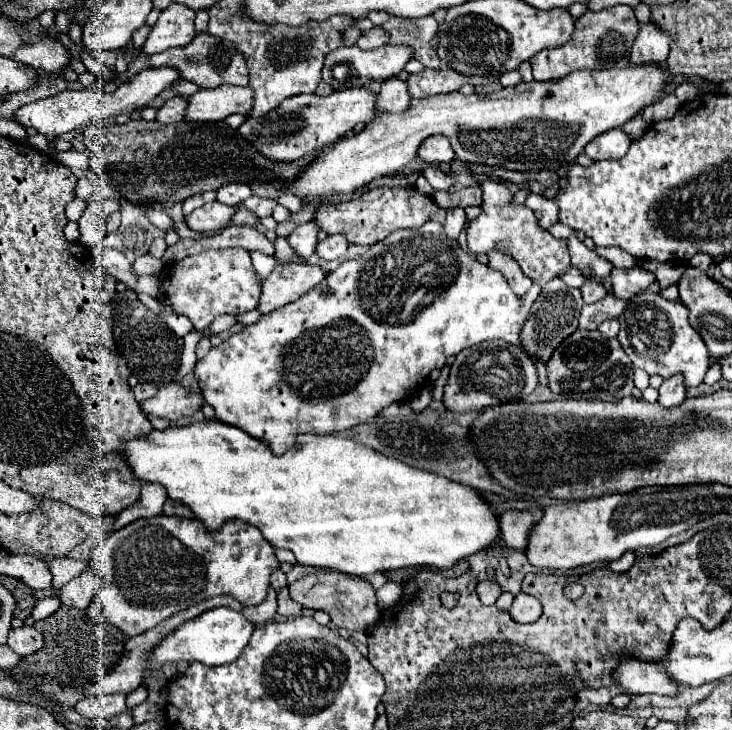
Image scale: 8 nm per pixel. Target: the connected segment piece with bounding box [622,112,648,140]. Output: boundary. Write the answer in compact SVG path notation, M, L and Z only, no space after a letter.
M638 112L632 120L628 120L628 124L622 124L622 130L628 134L628 138L630 138L630 140L638 140L638 138L644 134L646 126L648 126L648 124L644 122L642 112Z

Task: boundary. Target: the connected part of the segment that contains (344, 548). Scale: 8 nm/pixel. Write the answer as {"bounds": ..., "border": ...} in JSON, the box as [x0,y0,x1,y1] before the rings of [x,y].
{"bounds":[116,420,500,576],"border":[[[200,420],[200,422],[192,422],[186,426],[174,426],[170,424],[164,430],[156,430],[152,428],[148,432],[148,436],[130,440],[126,444],[122,444],[120,448],[116,448],[116,452],[124,454],[126,464],[132,466],[132,474],[142,480],[142,482],[154,482],[166,488],[166,494],[170,500],[174,502],[182,502],[186,504],[194,514],[196,520],[200,520],[208,530],[216,532],[220,530],[228,520],[242,520],[246,524],[254,524],[256,528],[260,528],[262,536],[274,546],[274,548],[286,548],[290,552],[294,552],[296,560],[304,566],[314,566],[314,568],[330,568],[336,572],[346,572],[350,576],[362,576],[362,574],[372,574],[372,572],[386,572],[386,570],[396,570],[396,568],[412,568],[412,566],[436,566],[436,568],[450,568],[452,564],[456,564],[460,558],[470,556],[472,552],[478,552],[480,548],[490,546],[500,530],[498,530],[498,518],[490,512],[490,506],[480,498],[480,494],[464,484],[458,482],[450,482],[444,480],[444,476],[436,476],[432,472],[424,472],[418,468],[412,468],[400,460],[392,460],[364,444],[358,444],[350,438],[342,438],[342,436],[298,436],[298,442],[294,444],[294,448],[290,448],[286,454],[276,456],[272,454],[272,450],[266,446],[264,440],[252,438],[250,434],[242,432],[236,426],[224,424],[220,420]]]}

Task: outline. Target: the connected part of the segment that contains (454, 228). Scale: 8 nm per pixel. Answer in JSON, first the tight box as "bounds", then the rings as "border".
{"bounds":[444,208,466,238],"border":[[[450,208],[446,210],[446,222],[444,222],[444,232],[448,238],[458,238],[462,228],[466,226],[466,212],[464,208]]]}

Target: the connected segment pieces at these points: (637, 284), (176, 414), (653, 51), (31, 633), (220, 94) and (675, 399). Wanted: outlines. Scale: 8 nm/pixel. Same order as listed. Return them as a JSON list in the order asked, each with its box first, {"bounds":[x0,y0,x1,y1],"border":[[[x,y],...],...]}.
[{"bounds":[608,266,652,300],"border":[[[634,266],[628,270],[612,268],[612,276],[608,278],[608,284],[616,298],[630,300],[632,296],[644,292],[652,284],[652,272],[644,270],[642,266]]]},{"bounds":[142,382,204,422],"border":[[[182,382],[164,384],[152,400],[142,402],[142,410],[146,414],[156,414],[176,422],[184,416],[192,416],[204,406],[204,396],[200,388],[188,388]]]},{"bounds":[630,24,670,64],"border":[[[640,24],[640,32],[634,40],[630,52],[630,64],[664,64],[670,50],[668,34],[660,32],[660,28],[652,24]]]},{"bounds":[8,626,44,656],"border":[[[22,626],[22,628],[12,628],[8,634],[8,646],[18,654],[18,656],[28,656],[34,654],[42,648],[44,638],[34,626]]]},{"bounds":[184,86,254,122],"border":[[[220,86],[188,96],[184,122],[218,122],[230,114],[248,114],[254,102],[248,86]]]},{"bounds":[658,376,686,408],"border":[[[670,376],[662,382],[660,386],[660,396],[658,396],[658,404],[664,408],[672,408],[672,406],[680,406],[686,398],[686,388],[684,388],[684,380],[680,376]]]}]

